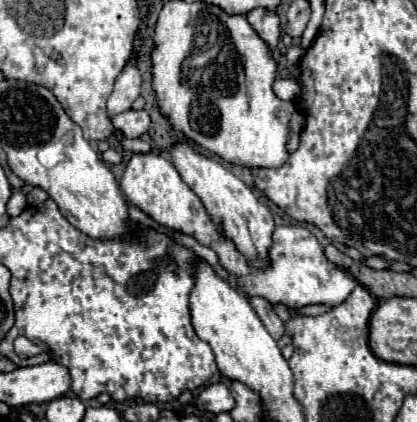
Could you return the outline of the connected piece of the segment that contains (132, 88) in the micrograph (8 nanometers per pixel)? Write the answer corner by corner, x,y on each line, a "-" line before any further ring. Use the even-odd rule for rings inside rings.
125,65
121,75
115,81
115,89
107,101
107,113
109,117
123,113
127,107
133,105
133,101
141,93
141,73
133,65

